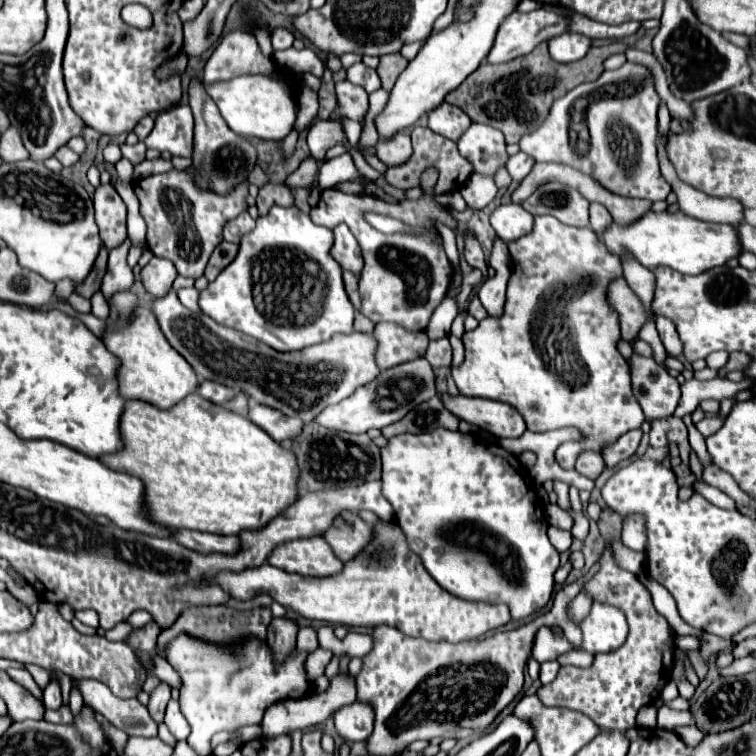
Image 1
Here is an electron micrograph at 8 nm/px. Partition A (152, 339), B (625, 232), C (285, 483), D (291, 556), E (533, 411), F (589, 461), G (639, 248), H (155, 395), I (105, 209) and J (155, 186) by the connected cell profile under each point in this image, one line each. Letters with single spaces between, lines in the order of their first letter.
A H
B G
C
D
E
F
I
J

